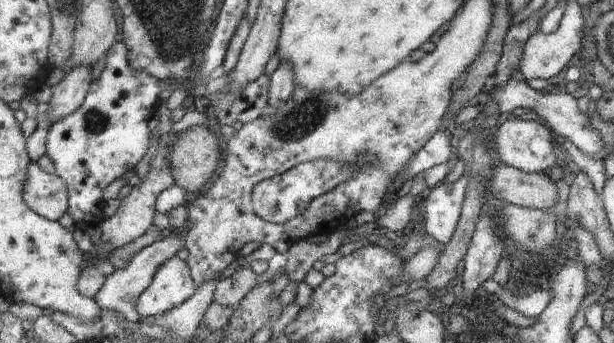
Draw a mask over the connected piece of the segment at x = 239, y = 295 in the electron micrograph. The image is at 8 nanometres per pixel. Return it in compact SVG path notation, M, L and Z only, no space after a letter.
M246 266L219 281L215 291L215 301L236 309L244 298L261 283L262 277L254 273L250 266Z

